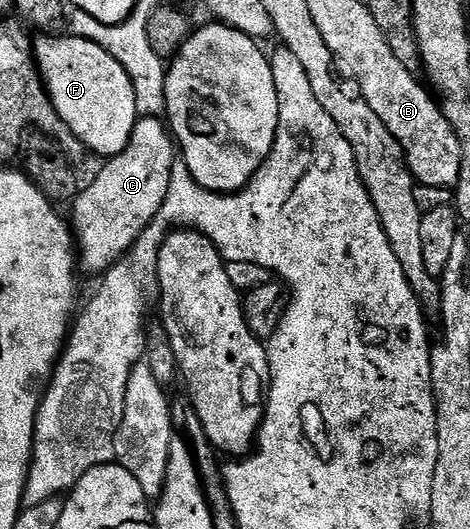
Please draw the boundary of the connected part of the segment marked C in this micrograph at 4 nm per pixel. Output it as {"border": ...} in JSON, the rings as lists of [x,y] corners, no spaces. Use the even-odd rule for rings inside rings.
{"border":[[[158,117],[139,118],[132,129],[127,147],[114,158],[107,158],[101,164],[96,181],[92,181],[92,185],[88,185],[88,189],[77,192],[78,200],[74,203],[72,227],[76,232],[77,246],[80,248],[81,270],[83,267],[84,270],[101,276],[129,251],[140,237],[141,231],[159,212],[164,201],[171,198],[170,174],[174,171],[174,155],[176,159],[176,143],[167,124]]]}

